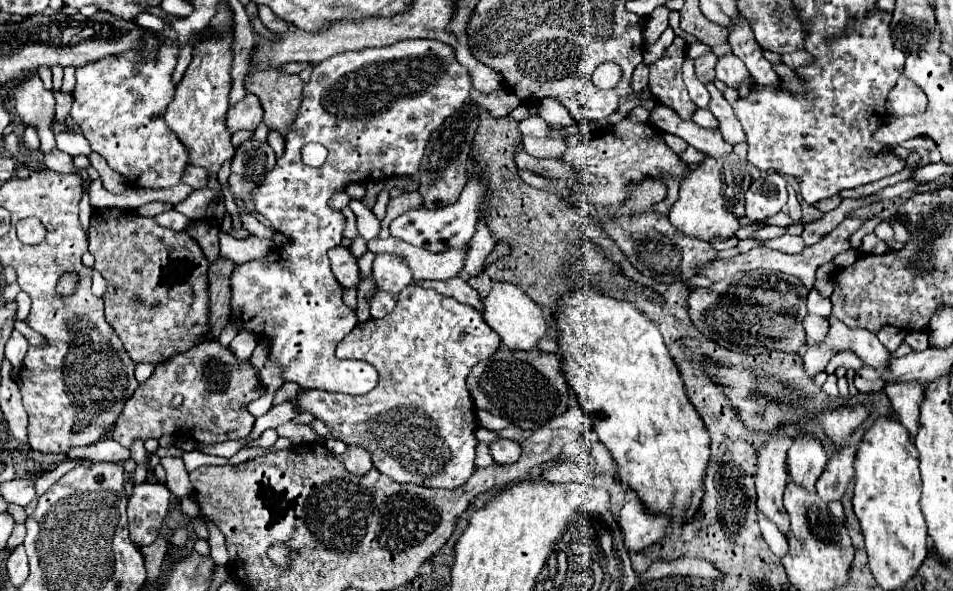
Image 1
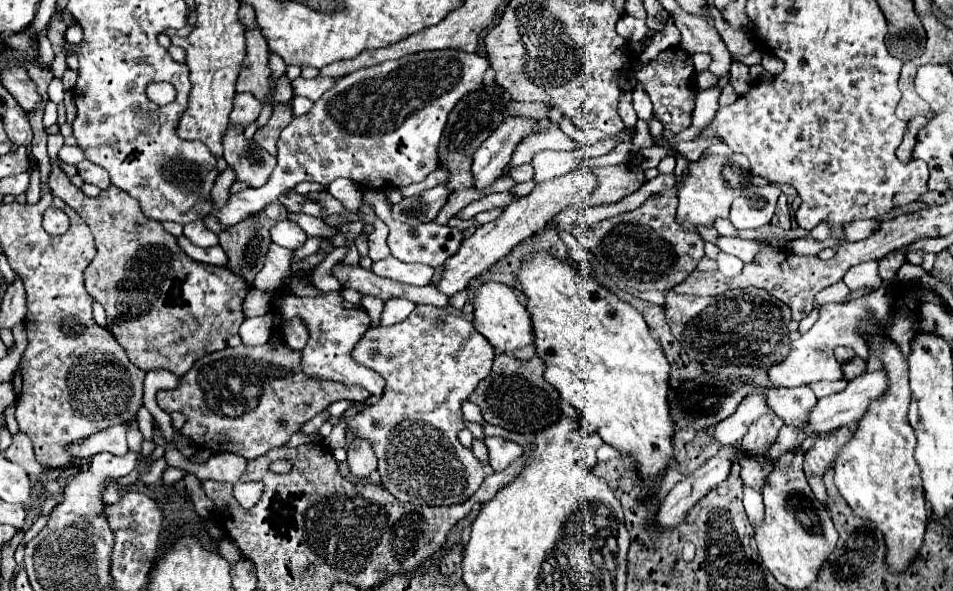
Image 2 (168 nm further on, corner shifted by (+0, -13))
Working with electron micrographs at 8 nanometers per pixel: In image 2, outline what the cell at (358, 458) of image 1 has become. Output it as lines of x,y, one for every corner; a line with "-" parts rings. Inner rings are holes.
355,439
347,447
347,463
355,477
365,479
377,469
377,457
365,439

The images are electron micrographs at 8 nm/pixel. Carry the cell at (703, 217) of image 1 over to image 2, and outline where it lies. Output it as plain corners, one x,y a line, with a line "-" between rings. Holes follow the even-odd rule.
707,155
707,157
701,157
699,161
695,161
695,163
689,165
689,179
685,181
683,189
679,191
679,207
677,207
677,223
683,229
697,231
699,225
713,227
715,219
729,217
731,203
733,203
733,199
737,199
737,195
741,193
741,189
731,189
727,185
727,181
723,179
723,167
725,165
749,171
749,161
745,161
743,155
733,155
733,157

